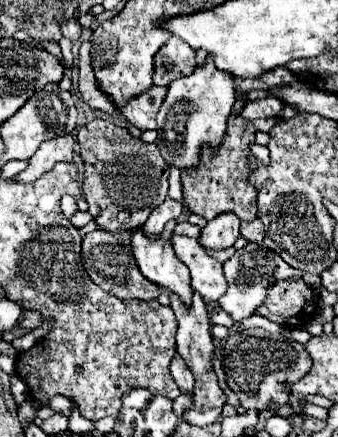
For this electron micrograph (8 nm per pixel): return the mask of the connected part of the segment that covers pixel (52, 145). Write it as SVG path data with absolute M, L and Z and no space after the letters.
M72 134L58 136L54 140L46 140L46 144L40 144L38 152L30 158L28 168L24 172L20 172L16 178L20 182L34 182L34 180L38 180L56 162L72 160L74 158L74 144L76 144L76 138Z

